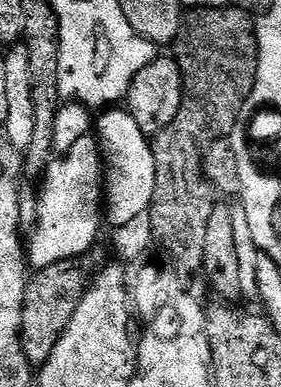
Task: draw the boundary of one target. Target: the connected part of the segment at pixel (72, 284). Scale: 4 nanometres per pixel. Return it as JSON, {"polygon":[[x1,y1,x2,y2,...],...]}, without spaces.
{"polygon":[[76,261,54,263,45,269,35,270,29,276,26,287,26,303,22,307,22,331,20,342,26,359,34,367,42,366,46,359,62,339,66,327,70,327,70,319,74,319,74,311,78,311,78,303,84,298,86,280]]}

